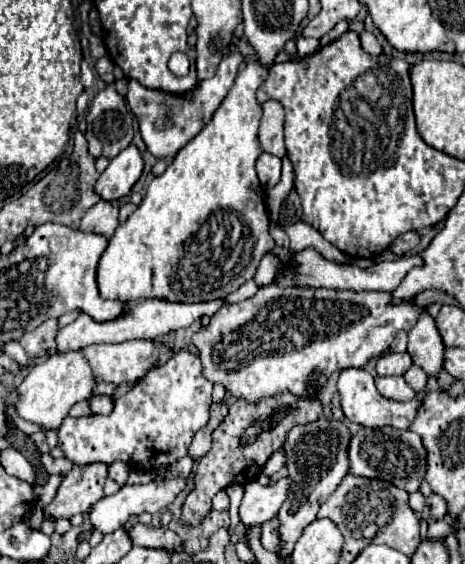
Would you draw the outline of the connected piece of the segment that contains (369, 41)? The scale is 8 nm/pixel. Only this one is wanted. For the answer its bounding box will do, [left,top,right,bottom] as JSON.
[361,32,383,56]

